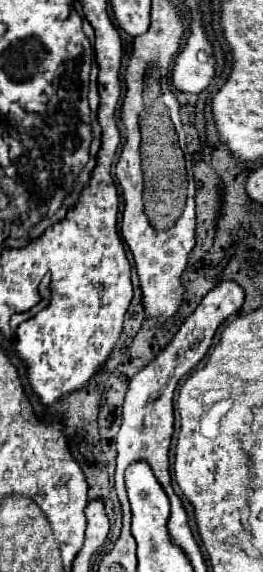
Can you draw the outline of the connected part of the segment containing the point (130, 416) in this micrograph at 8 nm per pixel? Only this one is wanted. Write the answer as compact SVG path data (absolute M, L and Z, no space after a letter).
M221 281L217 283L199 303L199 307L185 319L185 323L179 327L175 337L169 341L169 345L153 359L149 361L129 383L125 403L123 403L123 423L117 433L117 471L115 471L115 485L119 485L117 497L123 497L125 481L123 473L127 469L127 463L145 459L165 493L175 493L171 487L171 475L169 475L169 449L171 449L171 437L173 437L173 393L179 383L179 379L189 373L207 353L211 347L211 339L217 331L217 327L233 313L239 311L243 305L243 289L235 281Z

